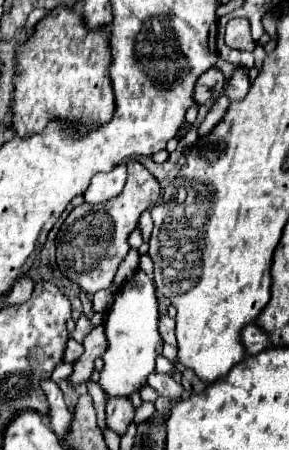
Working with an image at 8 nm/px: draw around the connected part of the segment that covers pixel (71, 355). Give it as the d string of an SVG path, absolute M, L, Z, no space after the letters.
M74 338L68 340L68 348L66 348L66 362L74 362L78 356L82 356L84 346L80 342L76 342Z

